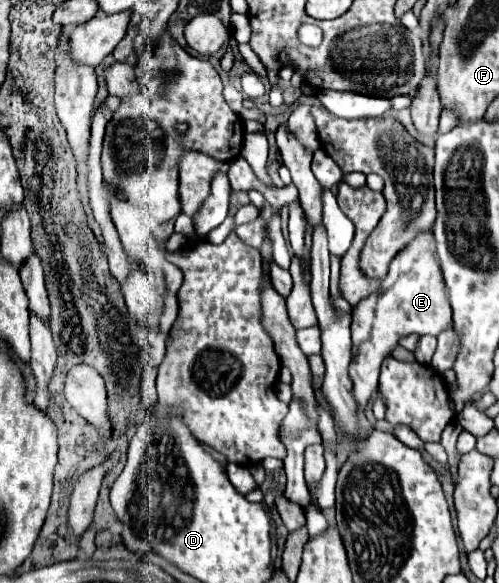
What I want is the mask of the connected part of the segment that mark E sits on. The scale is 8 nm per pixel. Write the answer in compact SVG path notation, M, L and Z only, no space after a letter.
M421 233L413 243L409 243L389 267L389 273L381 285L381 289L367 299L359 301L353 309L353 349L351 349L351 365L349 377L353 381L353 399L357 403L357 411L361 413L371 395L377 391L379 367L385 355L397 345L399 337L409 333L433 335L447 331L451 327L451 307L441 275L439 261L435 257L435 245L431 233Z

